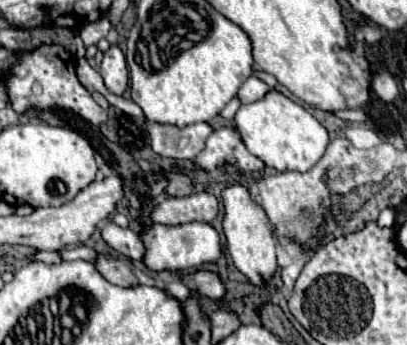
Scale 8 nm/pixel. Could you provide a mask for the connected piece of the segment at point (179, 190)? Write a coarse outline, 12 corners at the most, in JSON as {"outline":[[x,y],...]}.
{"outline":[[165,171],[167,195],[187,197],[193,187],[187,175]]}

